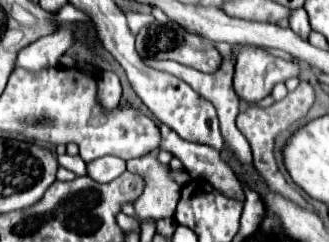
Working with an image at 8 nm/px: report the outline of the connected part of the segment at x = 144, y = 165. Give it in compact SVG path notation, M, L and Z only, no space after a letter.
M147 154L143 158L131 160L127 170L139 172L145 176L147 186L141 198L133 204L137 212L139 224L143 220L159 220L159 218L173 218L181 186L169 178L169 168L157 160L157 154Z

